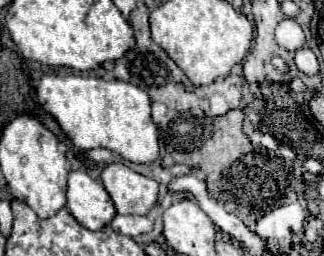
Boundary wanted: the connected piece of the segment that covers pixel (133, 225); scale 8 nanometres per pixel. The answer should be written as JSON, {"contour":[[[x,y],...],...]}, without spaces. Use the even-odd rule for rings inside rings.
{"contour":[[[115,216],[111,222],[111,228],[119,234],[125,234],[129,238],[135,238],[139,234],[147,234],[153,230],[153,222],[147,216]]]}

